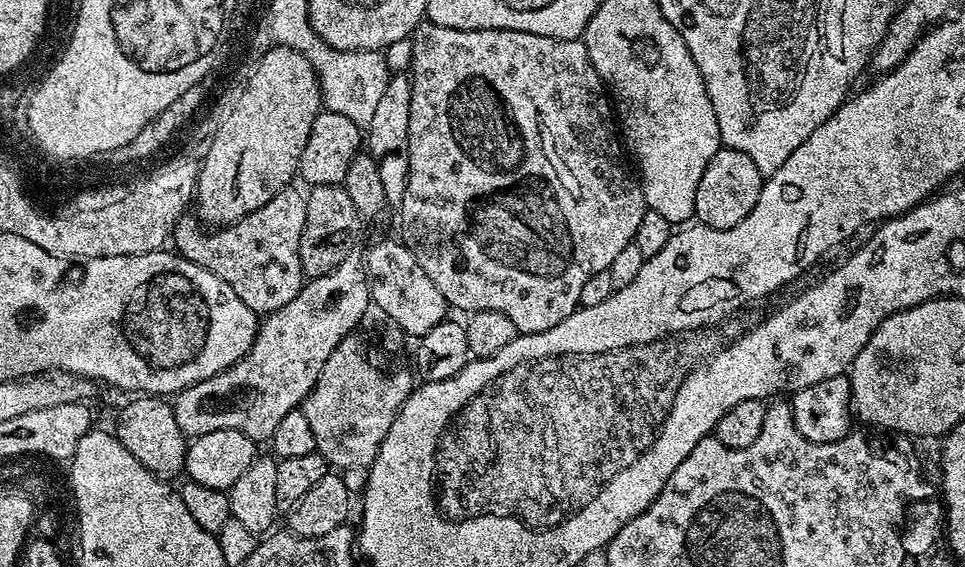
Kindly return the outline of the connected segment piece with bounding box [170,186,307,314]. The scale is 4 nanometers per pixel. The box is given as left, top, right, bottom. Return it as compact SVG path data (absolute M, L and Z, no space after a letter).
M292 186L283 188L266 206L258 206L258 210L246 214L246 218L215 230L206 230L195 215L185 214L176 223L171 243L176 243L174 248L179 255L222 278L252 312L267 314L278 310L286 306L286 302L294 302L306 283L299 243L306 226L307 202L305 193L294 189Z

